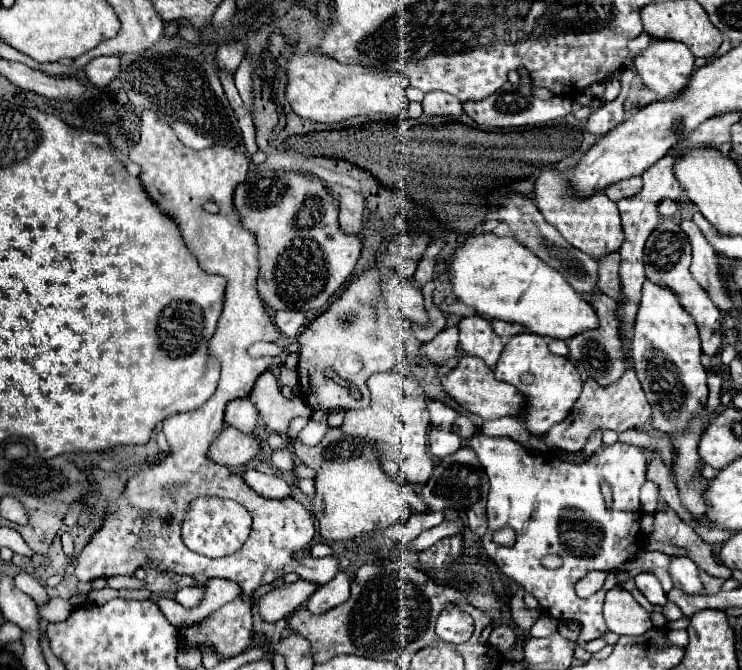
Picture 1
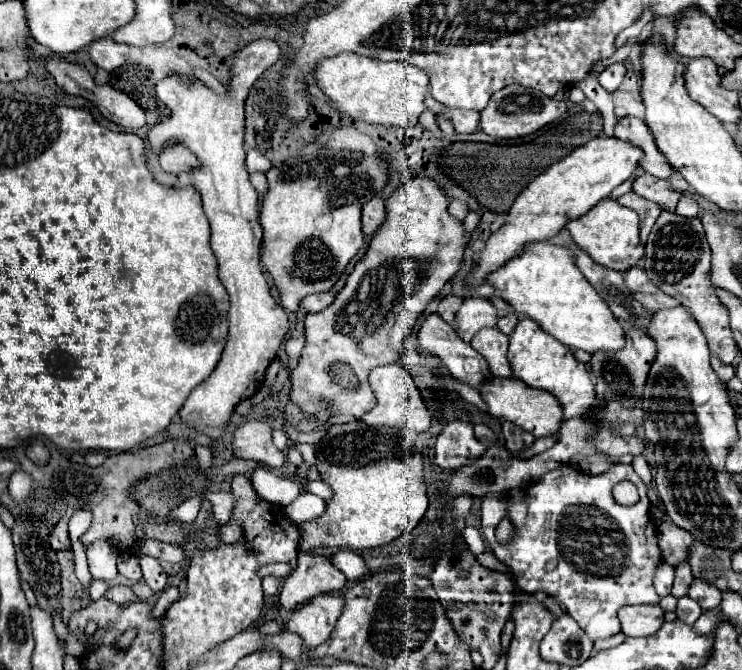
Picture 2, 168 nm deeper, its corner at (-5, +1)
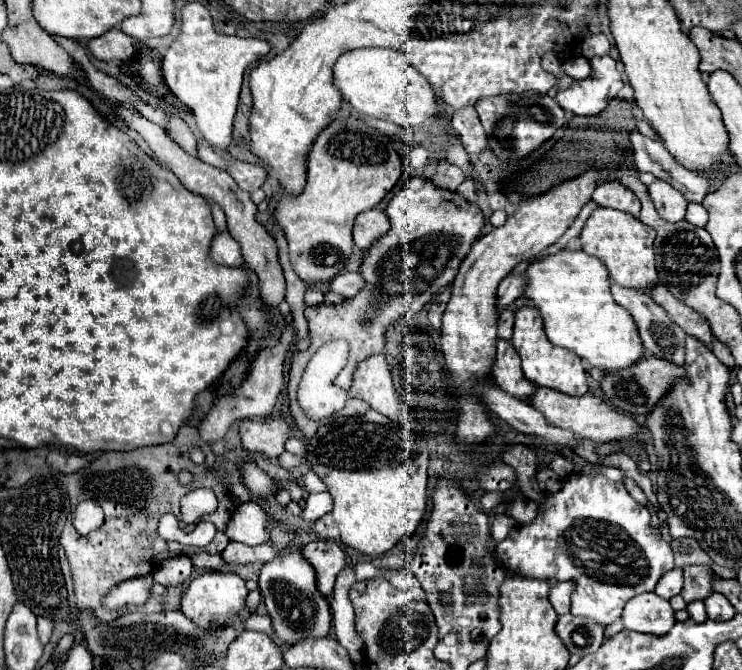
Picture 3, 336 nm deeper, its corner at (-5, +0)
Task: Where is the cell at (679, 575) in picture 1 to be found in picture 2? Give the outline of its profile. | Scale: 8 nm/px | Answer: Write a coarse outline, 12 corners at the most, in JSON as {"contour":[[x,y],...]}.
{"contour":[[694,580],[688,596],[714,610],[722,602],[722,592],[712,584]]}

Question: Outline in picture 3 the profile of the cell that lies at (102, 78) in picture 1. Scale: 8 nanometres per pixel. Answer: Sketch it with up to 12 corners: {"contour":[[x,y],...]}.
{"contour":[[120,29],[90,39],[98,61],[128,61],[136,43]]}

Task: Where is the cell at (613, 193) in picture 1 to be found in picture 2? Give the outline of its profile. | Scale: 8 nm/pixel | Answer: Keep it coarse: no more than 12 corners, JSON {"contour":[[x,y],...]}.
{"contour":[[650,174],[634,180],[634,192],[674,212],[682,192]]}

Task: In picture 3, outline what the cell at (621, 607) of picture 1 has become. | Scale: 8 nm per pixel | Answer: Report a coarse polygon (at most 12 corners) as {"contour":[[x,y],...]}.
{"contour":[[656,593],[632,597],[622,623],[662,635],[674,625],[670,603]]}

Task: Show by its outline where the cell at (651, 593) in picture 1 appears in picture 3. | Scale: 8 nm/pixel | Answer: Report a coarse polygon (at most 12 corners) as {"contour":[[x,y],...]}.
{"contour":[[674,567],[656,585],[656,595],[670,599],[682,589],[682,569]]}

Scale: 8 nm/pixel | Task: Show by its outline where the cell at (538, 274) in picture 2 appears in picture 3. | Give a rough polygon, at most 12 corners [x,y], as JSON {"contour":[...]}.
{"contour":[[584,251],[532,261],[550,343],[600,371],[642,359],[608,271]]}

